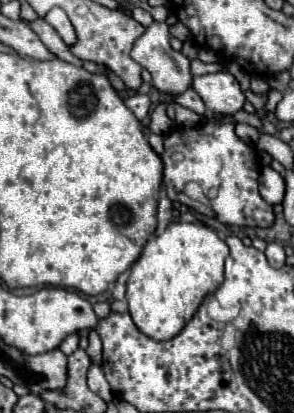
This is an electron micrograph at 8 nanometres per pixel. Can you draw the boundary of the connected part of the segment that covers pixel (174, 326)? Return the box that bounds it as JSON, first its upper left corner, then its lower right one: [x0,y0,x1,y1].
[126,221,226,340]

